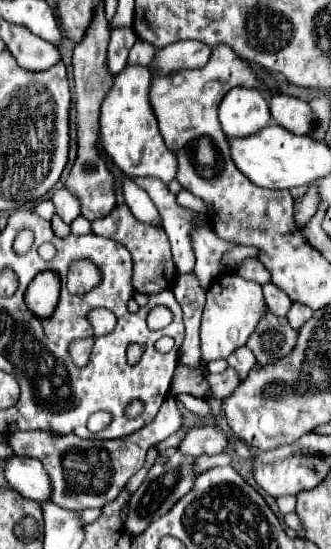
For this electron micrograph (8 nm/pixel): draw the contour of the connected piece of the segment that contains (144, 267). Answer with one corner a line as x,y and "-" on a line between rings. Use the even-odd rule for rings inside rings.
116,205
110,215
102,217
98,221
92,221
92,231
96,235
110,237
130,249
132,259
134,259
134,289
138,293
146,293
146,295
162,293
162,291
170,289
172,283
176,281
176,265
172,261
170,243
160,225
142,223
130,213
130,209
126,205

